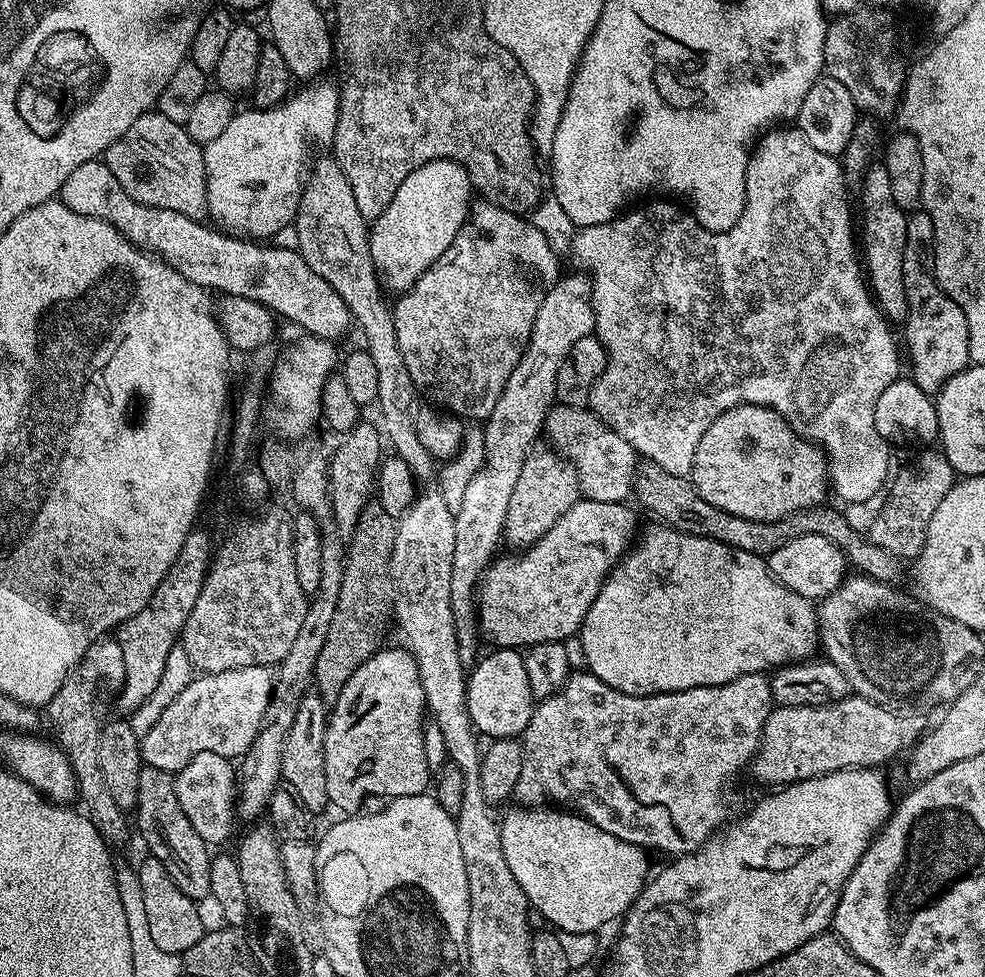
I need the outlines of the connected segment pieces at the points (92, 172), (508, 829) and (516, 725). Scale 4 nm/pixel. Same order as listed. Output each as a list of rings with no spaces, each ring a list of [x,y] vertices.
[[[103,159],[82,162],[82,166],[78,166],[78,170],[74,170],[74,174],[70,174],[64,185],[60,187],[58,199],[66,206],[70,206],[74,214],[86,214],[102,222],[110,222],[110,226],[118,229],[130,243],[165,260],[171,268],[178,270],[178,274],[182,274],[182,278],[194,282],[194,286],[207,288],[213,293],[220,292],[219,294],[224,296],[250,298],[269,308],[277,317],[285,316],[290,323],[297,324],[302,330],[301,333],[317,336],[320,340],[340,342],[340,339],[354,328],[354,321],[346,302],[338,298],[338,292],[334,290],[334,286],[330,286],[330,282],[326,282],[326,278],[318,278],[318,274],[314,274],[314,270],[306,266],[306,262],[295,247],[267,248],[269,246],[267,243],[227,234],[216,226],[207,228],[207,223],[192,220],[186,214],[178,214],[178,210],[162,210],[139,204],[126,194],[126,190],[122,190],[118,178],[110,174]]]
[[[512,806],[508,810],[498,820],[502,854],[506,854],[510,874],[514,874],[514,882],[522,886],[522,894],[526,894],[529,905],[553,929],[560,932],[599,933],[603,924],[611,920],[619,921],[623,917],[648,883],[649,853],[637,844],[622,842],[622,838],[606,834],[606,830],[594,826],[594,822],[585,816],[577,816],[575,812],[561,810],[556,806]]]
[[[496,648],[489,656],[483,656],[475,661],[474,667],[467,673],[466,706],[472,727],[477,733],[484,735],[485,732],[488,738],[498,740],[523,737],[526,726],[530,726],[534,707],[524,657],[515,648]]]

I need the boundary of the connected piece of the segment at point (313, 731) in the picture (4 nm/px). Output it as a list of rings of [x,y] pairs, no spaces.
[[[305,694],[300,703],[298,714],[294,718],[294,726],[290,726],[290,738],[286,738],[286,750],[282,754],[283,783],[294,786],[294,790],[302,797],[306,810],[320,814],[323,808],[329,807],[326,794],[326,758],[324,743],[330,712],[324,699],[315,694]]]

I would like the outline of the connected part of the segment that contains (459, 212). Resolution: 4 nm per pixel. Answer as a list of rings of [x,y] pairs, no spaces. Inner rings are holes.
[[[435,160],[426,162],[414,170],[414,174],[406,177],[406,182],[398,186],[394,198],[390,198],[390,206],[382,210],[382,214],[371,221],[368,234],[368,245],[370,246],[370,258],[376,267],[376,277],[380,279],[381,285],[389,293],[403,294],[412,288],[442,254],[454,242],[458,230],[462,230],[464,221],[469,219],[470,205],[474,200],[474,185],[468,172],[458,162],[453,160]]]

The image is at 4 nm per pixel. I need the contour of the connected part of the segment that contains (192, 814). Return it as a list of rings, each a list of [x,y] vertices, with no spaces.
[[[198,754],[184,769],[175,773],[178,806],[190,818],[190,826],[209,846],[220,844],[232,832],[232,815],[238,812],[238,772],[233,761],[222,754]]]

